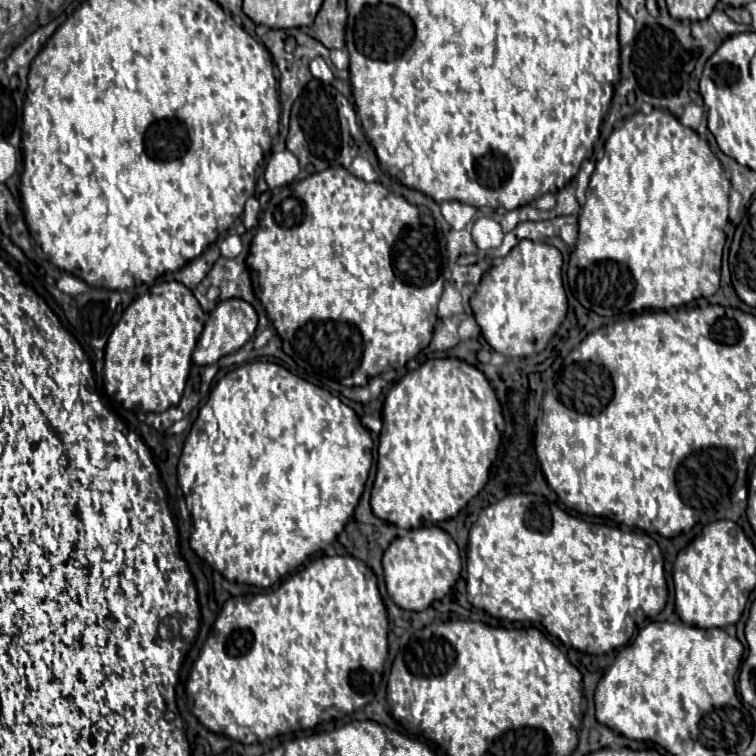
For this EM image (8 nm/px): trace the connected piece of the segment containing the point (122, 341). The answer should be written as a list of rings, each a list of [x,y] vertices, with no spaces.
[[[175,280],[161,282],[161,284],[155,284],[153,288],[149,288],[149,292],[145,296],[137,298],[123,312],[119,324],[111,332],[104,348],[106,395],[110,397],[115,395],[115,400],[127,410],[141,406],[145,412],[165,412],[167,408],[175,406],[183,394],[189,366],[191,366],[191,354],[193,354],[193,348],[201,336],[205,320],[207,320],[207,314],[201,310],[197,298],[181,282],[175,282]]]

